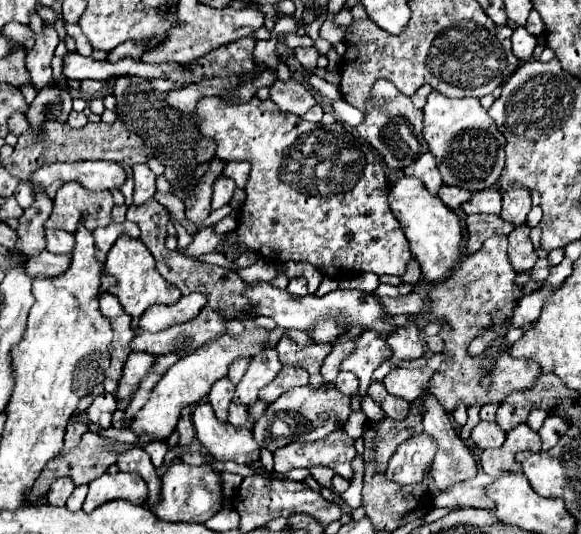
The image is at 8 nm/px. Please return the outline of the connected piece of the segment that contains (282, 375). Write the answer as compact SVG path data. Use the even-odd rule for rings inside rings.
M284 365L282 371L276 375L276 379L260 391L260 399L264 399L266 403L272 403L276 397L286 393L286 389L306 385L308 379L310 379L310 375L306 369L294 367L294 365Z

